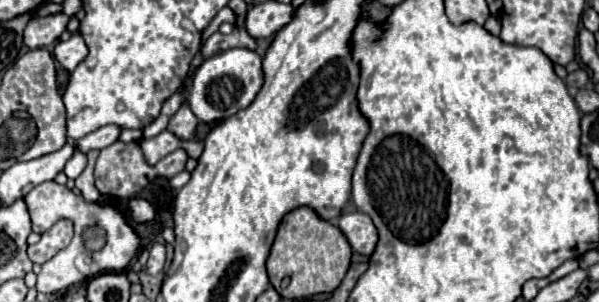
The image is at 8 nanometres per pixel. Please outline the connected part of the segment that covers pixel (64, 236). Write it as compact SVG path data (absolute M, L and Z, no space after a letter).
M62 220L58 224L54 224L46 234L42 234L40 242L36 246L28 246L28 258L32 262L46 262L46 258L52 258L58 250L66 248L70 244L74 230L70 226L70 222Z

